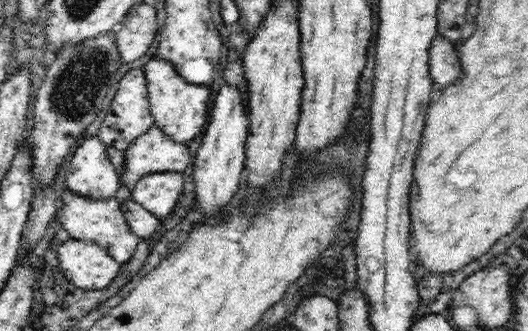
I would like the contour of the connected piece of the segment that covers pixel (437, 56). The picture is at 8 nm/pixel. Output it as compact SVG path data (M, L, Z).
M437 34L429 50L428 67L430 77L443 88L455 84L461 78L461 63L458 47Z

